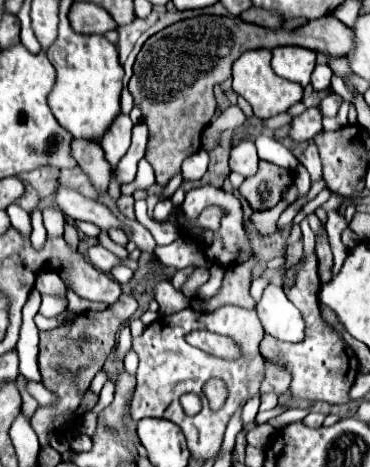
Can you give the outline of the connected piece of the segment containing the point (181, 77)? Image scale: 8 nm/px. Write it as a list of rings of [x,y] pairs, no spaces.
[[[195,16],[171,24],[143,44],[133,64],[129,92],[143,114],[143,122],[149,126],[145,158],[153,166],[159,186],[165,186],[181,170],[181,162],[195,152],[193,146],[201,146],[201,132],[215,114],[213,86],[231,76],[233,62],[247,50],[273,50],[277,46],[303,46],[343,56],[353,48],[353,32],[335,16],[307,20],[295,30],[271,30],[229,16]]]

